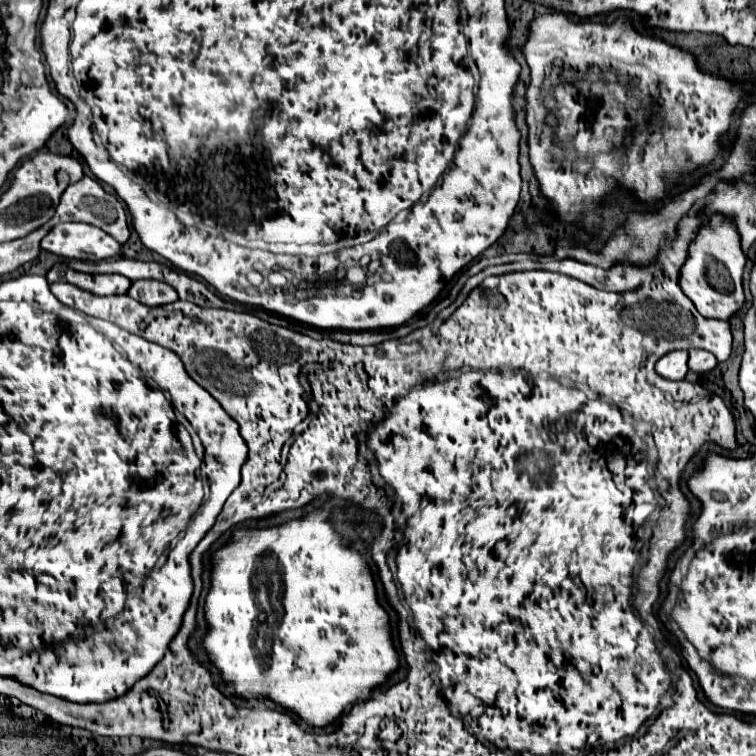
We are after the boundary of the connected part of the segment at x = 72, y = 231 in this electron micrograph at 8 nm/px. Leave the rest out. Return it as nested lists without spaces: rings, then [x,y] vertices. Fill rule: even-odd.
[[[78,222],[56,224],[42,238],[40,246],[62,258],[92,260],[92,262],[112,258],[120,252],[120,244],[112,240],[112,236],[108,236],[104,230]]]

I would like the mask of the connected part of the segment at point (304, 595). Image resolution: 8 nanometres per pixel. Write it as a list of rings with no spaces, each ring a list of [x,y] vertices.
[[[312,512],[306,518],[294,520],[290,524],[278,526],[278,528],[266,528],[266,530],[248,530],[238,528],[232,536],[232,540],[220,548],[214,556],[214,570],[212,570],[212,586],[206,598],[206,620],[210,624],[208,638],[204,640],[204,648],[210,656],[210,660],[220,668],[222,680],[230,686],[230,690],[242,698],[272,698],[274,704],[282,706],[290,714],[298,716],[306,724],[314,728],[324,728],[332,724],[346,708],[350,708],[358,698],[364,700],[370,696],[372,688],[376,684],[386,682],[388,674],[398,668],[398,652],[392,646],[392,636],[388,628],[388,614],[382,606],[376,604],[376,586],[372,580],[372,574],[368,570],[366,554],[358,550],[354,542],[346,542],[340,538],[340,534],[334,530],[328,512]]]

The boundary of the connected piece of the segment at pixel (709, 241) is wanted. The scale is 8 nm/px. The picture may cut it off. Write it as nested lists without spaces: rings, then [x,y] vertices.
[[[712,214],[696,230],[696,238],[688,248],[688,258],[680,268],[678,284],[684,296],[692,300],[692,304],[704,318],[728,320],[744,304],[744,292],[742,292],[744,264],[746,264],[746,256],[740,244],[736,222],[730,216]]]

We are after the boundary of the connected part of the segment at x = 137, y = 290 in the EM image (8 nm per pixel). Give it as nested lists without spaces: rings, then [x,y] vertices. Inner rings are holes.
[[[138,280],[132,282],[128,296],[132,296],[134,300],[146,304],[146,306],[164,306],[170,302],[176,302],[176,290],[168,284],[160,284],[158,280]]]

